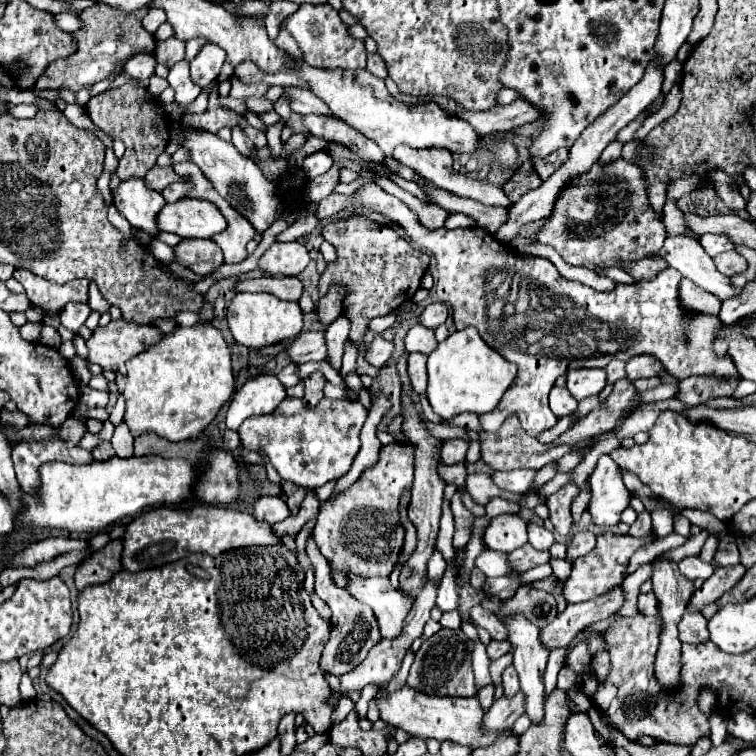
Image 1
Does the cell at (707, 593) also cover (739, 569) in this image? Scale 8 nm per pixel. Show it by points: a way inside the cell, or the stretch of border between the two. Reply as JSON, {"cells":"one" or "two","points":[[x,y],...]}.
{"cells":"one","points":[[722,583]]}

